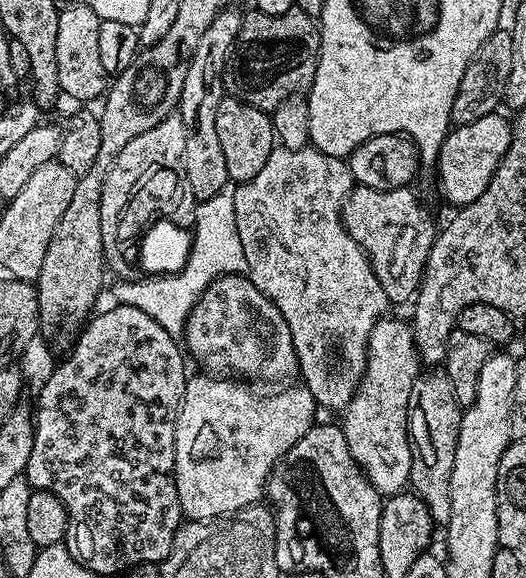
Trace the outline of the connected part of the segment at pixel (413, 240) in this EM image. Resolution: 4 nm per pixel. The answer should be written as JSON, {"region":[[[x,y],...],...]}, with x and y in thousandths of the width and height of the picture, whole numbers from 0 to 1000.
{"region":[[[673,320],[648,355],[648,386],[656,389],[656,400],[683,422],[683,429],[690,429],[713,478],[721,478],[721,491],[728,491],[728,505],[747,526],[776,524],[791,510],[808,476],[823,413],[835,403],[781,330],[778,325],[715,329]]]}

